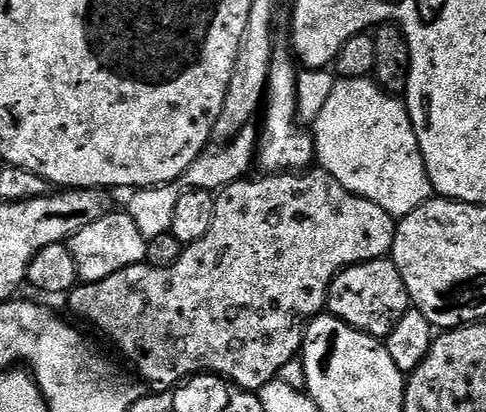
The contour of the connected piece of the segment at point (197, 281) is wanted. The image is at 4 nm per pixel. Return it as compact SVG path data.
M304 169L299 173L264 173L259 177L261 179L256 180L245 177L220 188L215 196L214 221L210 221L206 237L187 244L181 250L178 261L174 261L174 265L150 267L147 262L136 263L133 267L127 267L118 273L110 273L110 277L97 283L80 283L73 287L67 296L69 309L78 318L93 323L140 370L145 384L153 383L156 386L153 388L156 389L171 389L189 377L211 373L227 379L229 383L245 391L260 392L266 384L277 378L279 371L288 361L301 354L304 346L304 329L308 326L310 317L315 317L325 310L328 287L332 284L333 277L345 267L353 267L355 263L368 263L372 259L383 259L391 252L397 220L372 201L348 192L326 170Z

